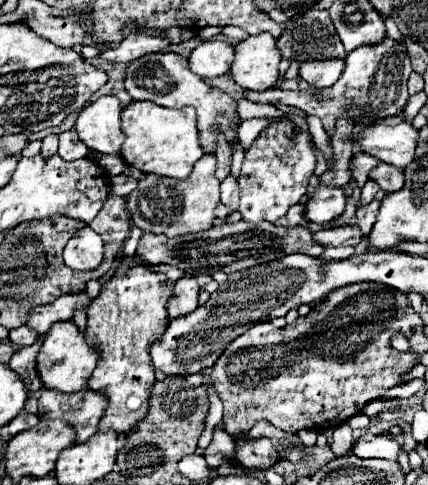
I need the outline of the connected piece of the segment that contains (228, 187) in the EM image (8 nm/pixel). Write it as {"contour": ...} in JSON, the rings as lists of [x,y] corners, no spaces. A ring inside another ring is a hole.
{"contour":[[[231,176],[221,182],[221,202],[229,208],[229,214],[237,212],[237,206],[239,206],[239,184]]]}

